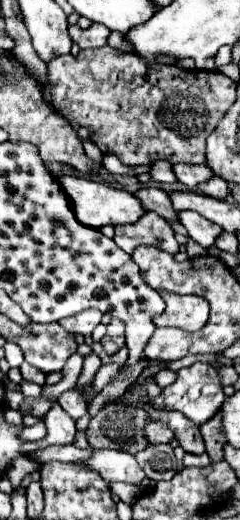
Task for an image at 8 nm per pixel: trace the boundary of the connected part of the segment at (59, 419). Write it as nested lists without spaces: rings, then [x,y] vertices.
[[[55,402],[49,412],[45,414],[45,426],[47,426],[47,436],[41,441],[27,441],[21,448],[22,453],[29,453],[39,449],[47,448],[51,444],[73,444],[75,440],[75,420]]]

